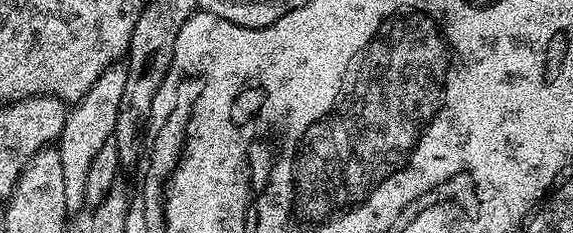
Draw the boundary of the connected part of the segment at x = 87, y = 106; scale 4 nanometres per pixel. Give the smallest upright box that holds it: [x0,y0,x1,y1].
[56,62,127,213]

